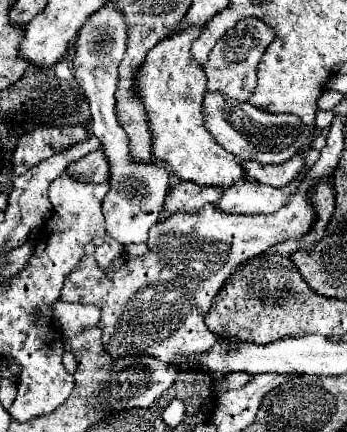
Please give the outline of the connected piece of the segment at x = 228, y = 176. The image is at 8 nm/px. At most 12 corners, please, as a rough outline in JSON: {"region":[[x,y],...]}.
{"region":[[201,27],[159,41],[135,75],[157,161],[231,187],[241,163],[203,127]]}

